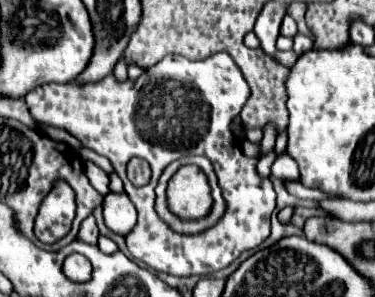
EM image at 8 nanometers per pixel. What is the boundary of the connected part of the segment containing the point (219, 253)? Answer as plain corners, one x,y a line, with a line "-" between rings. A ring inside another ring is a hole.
216,53
202,61
190,61
180,55
166,55
160,63
156,63
150,69
144,69
144,73
136,81
118,81
112,73
96,83
46,83
36,89
32,89
24,99
28,103
28,109
32,117
38,123
58,127
74,135
84,147
96,151
98,155
104,155
110,159
114,171
124,181
124,191
128,193
130,201
138,209
138,223
136,227
126,235
128,251
144,261
148,267
170,273
176,277
190,277
190,275
210,275
214,271
220,271
228,267
234,259
240,257
240,253
258,247
268,235
270,235
270,215
276,205
276,191
272,187
272,181
268,177
260,177
256,169
256,159
250,159
242,153
240,141
236,141
230,123
232,119
242,111
246,99
250,97
250,87
242,75
242,71
236,67
232,57
228,53
-
186,155
204,155
212,161
214,171
218,175
218,183
222,187
222,195
226,199
226,213
220,223
204,233
198,235
182,235
172,231
162,219
158,217
154,209
154,187
158,183
158,177
162,175
164,167
178,157
-
132,157
142,157
150,163
152,179
146,187
134,187
126,177
126,163

